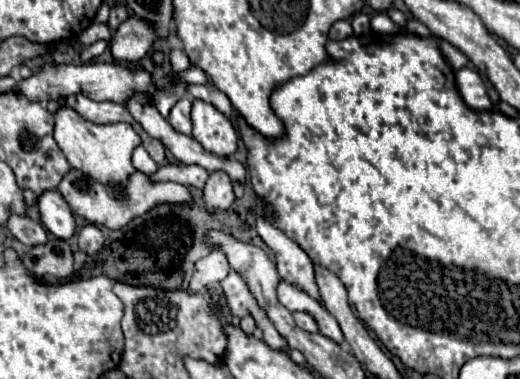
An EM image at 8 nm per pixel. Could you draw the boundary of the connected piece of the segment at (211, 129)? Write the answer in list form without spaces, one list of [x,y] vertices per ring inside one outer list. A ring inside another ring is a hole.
[[[194,100],[190,116],[192,116],[192,138],[196,138],[204,146],[204,150],[218,156],[230,156],[236,152],[238,144],[236,130],[232,122],[212,104]]]

